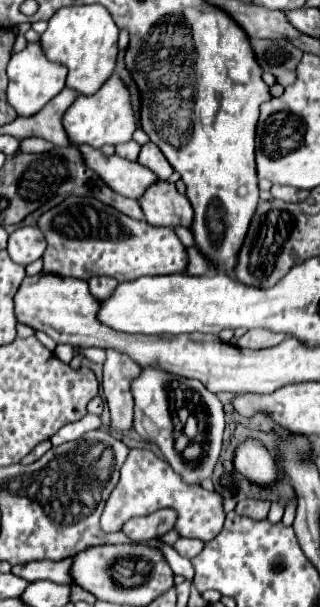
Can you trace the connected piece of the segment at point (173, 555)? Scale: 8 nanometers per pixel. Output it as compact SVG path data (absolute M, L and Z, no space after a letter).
M156 539L156 541L146 541L146 543L148 543L148 545L154 545L154 547L160 547L160 551L164 553L164 557L166 557L166 561L170 563L172 571L174 571L176 575L184 575L184 577L192 583L192 579L194 579L194 567L192 567L192 563L190 563L186 557L180 557L170 545L158 543L158 539Z

